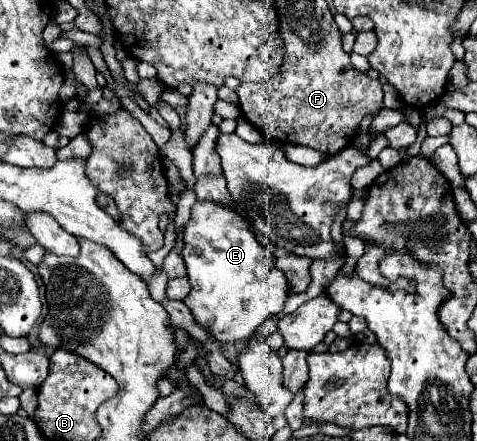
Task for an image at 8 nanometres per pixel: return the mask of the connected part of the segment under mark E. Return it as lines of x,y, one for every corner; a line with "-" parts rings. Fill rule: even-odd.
195,202
191,210
191,220
187,222
183,238
185,238
183,260
185,260
187,278
191,284
191,292
187,294
183,302
191,310
195,322
211,334
211,340
221,344
249,340
265,318
283,310
283,304
289,296
285,274
281,274
273,258
265,254
265,248
257,240
257,234
251,230
245,216
217,202

